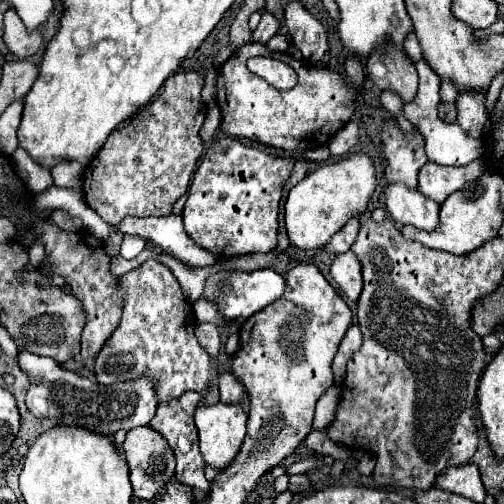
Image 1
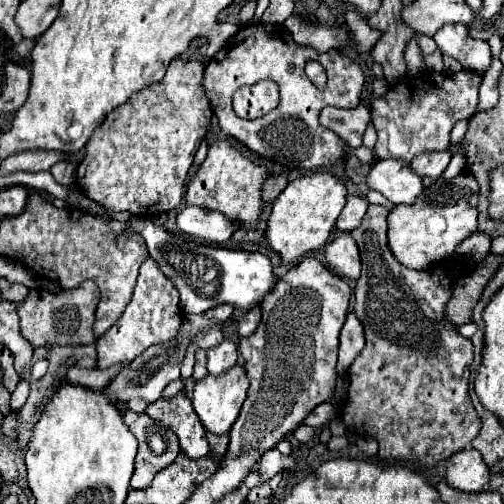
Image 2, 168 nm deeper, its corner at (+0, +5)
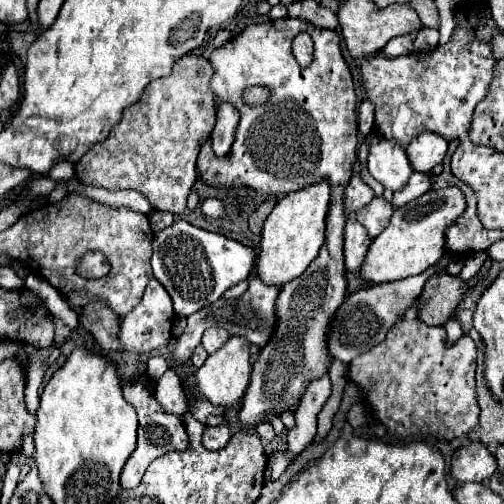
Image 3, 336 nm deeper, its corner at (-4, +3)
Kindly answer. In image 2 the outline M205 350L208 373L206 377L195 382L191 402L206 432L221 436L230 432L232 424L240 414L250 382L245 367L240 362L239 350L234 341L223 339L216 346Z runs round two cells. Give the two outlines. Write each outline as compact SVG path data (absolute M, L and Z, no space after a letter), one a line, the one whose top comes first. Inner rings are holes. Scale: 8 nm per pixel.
M223 339L216 346L205 348L207 355L207 371L210 375L220 375L230 366L240 361L237 344L230 339Z
M238 361L220 375L207 373L206 377L196 381L195 384L191 402L200 422L204 424L204 429L207 433L218 436L228 434L247 397L250 382L245 367Z

